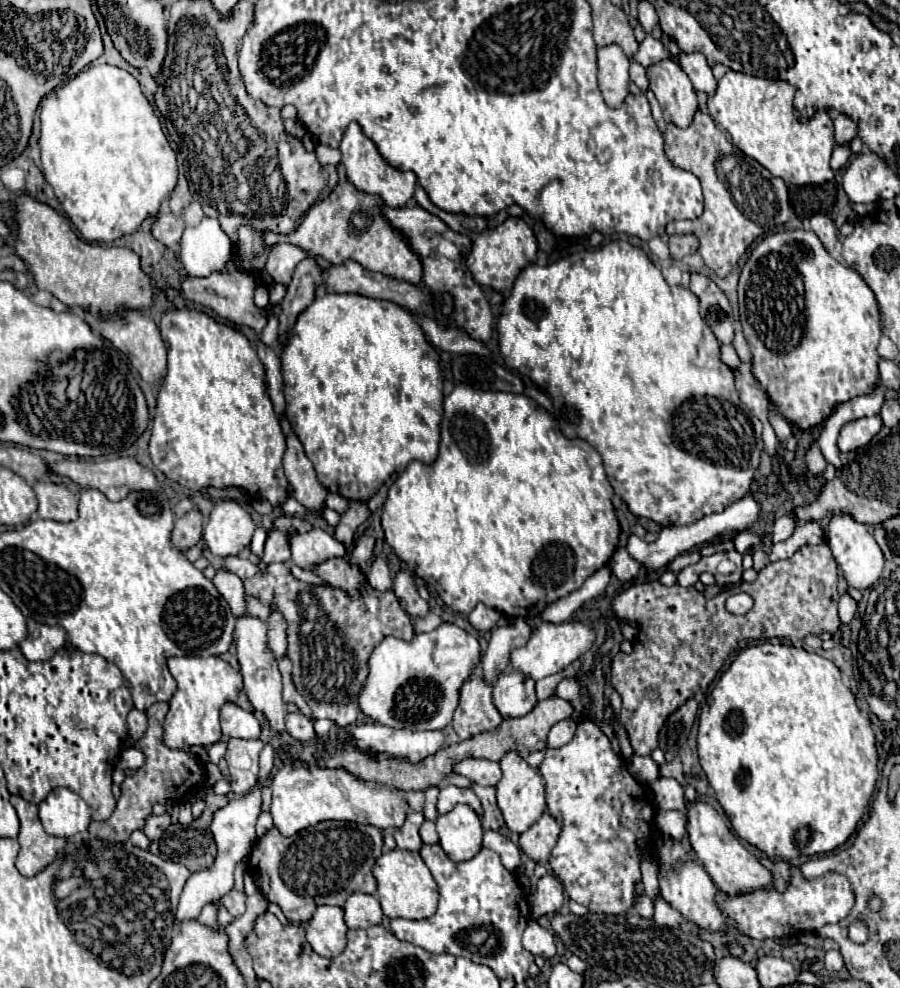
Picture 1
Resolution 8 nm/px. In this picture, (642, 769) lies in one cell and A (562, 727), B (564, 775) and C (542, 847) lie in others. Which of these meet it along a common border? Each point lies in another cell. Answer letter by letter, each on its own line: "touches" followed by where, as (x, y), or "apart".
A: apart
B: touches (635, 777)
C: apart

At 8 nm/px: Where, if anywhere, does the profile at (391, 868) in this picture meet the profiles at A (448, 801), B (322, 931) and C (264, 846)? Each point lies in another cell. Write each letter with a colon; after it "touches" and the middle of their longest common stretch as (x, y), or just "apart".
A: apart
B: apart
C: touches (373, 874)

